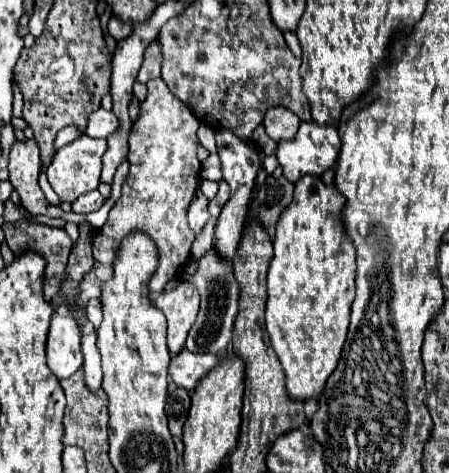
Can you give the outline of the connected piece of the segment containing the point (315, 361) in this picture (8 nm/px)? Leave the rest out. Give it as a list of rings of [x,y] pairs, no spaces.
[[[304,175],[296,183],[292,203],[282,211],[276,223],[274,257],[268,267],[268,301],[266,301],[266,329],[270,343],[280,357],[286,371],[286,387],[292,399],[306,401],[320,395],[326,379],[338,365],[346,329],[350,323],[350,305],[354,301],[354,277],[356,277],[356,249],[346,235],[342,209],[346,199],[334,185],[324,185],[318,175]]]

